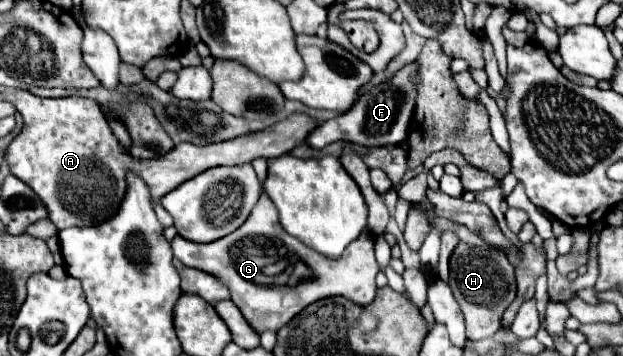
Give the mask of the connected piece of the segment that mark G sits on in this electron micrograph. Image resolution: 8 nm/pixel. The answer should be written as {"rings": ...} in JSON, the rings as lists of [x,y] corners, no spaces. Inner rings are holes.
{"rings":[[[263,192],[247,222],[233,234],[209,244],[195,244],[175,236],[171,248],[175,258],[179,258],[185,266],[203,270],[223,282],[249,326],[257,334],[263,334],[267,330],[281,330],[281,326],[285,326],[305,306],[325,296],[345,296],[347,300],[361,306],[373,302],[377,292],[375,276],[379,272],[379,264],[373,254],[373,240],[375,238],[371,230],[363,230],[361,236],[345,248],[341,258],[325,258],[283,230],[277,218],[277,208]],[[297,266],[309,268],[309,278],[303,276],[297,280],[297,276],[291,276]],[[287,270],[289,276],[281,276]]]}

